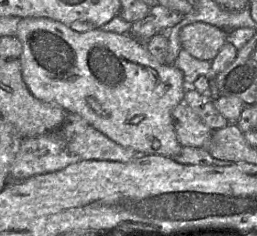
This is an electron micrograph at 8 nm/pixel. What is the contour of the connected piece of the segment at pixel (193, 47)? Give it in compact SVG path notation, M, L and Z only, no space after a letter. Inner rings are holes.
M203 22L184 26L180 31L183 50L194 58L212 61L227 42L227 31Z

